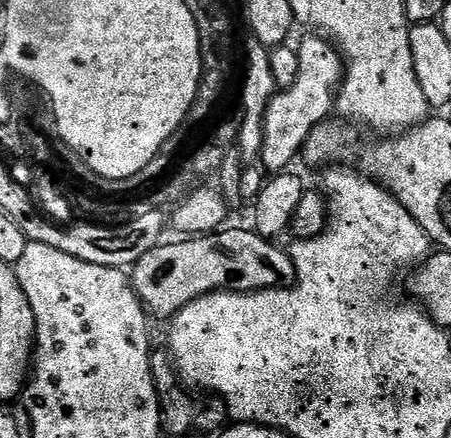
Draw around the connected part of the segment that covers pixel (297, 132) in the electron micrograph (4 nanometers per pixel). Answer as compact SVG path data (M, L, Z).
M306 35L302 42L296 45L298 59L298 73L295 82L287 89L279 88L274 98L268 103L264 115L264 147L260 158L260 165L263 170L271 174L279 174L289 170L294 160L299 160L302 146L305 145L308 135L317 125L327 120L329 113L333 114L336 109L336 94L342 84L344 76L344 62L342 54L334 48L333 40L322 35Z

